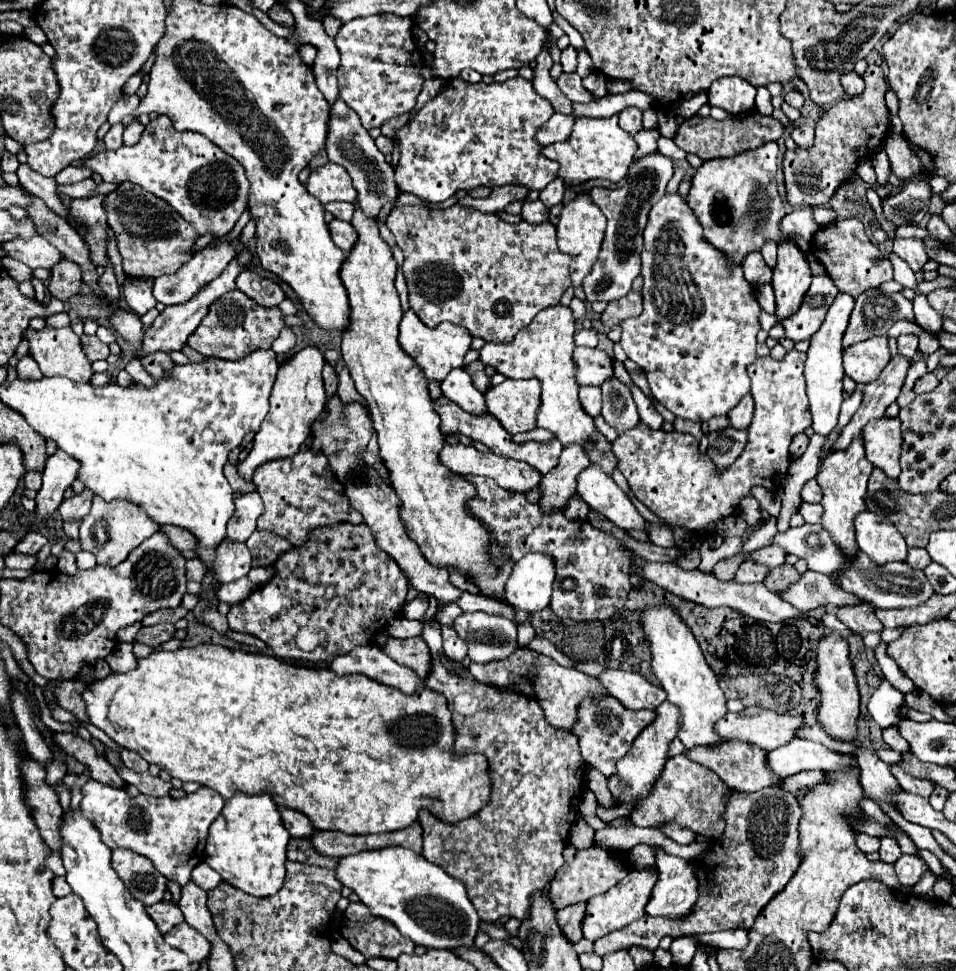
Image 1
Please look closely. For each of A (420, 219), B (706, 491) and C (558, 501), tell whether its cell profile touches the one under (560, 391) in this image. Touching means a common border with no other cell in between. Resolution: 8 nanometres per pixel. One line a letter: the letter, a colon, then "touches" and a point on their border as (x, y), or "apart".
A: touches (523, 327)
B: touches (615, 455)
C: touches (582, 448)

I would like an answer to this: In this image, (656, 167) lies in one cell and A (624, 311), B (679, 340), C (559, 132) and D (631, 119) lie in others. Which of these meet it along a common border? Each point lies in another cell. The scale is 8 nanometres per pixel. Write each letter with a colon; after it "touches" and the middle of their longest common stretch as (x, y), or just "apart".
A: touches (627, 292)
B: touches (643, 231)
C: apart
D: apart

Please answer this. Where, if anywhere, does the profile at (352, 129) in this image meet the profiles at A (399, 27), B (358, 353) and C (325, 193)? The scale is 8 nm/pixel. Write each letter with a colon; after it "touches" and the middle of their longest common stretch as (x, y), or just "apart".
A: touches (355, 111)
B: touches (364, 213)
C: touches (349, 177)

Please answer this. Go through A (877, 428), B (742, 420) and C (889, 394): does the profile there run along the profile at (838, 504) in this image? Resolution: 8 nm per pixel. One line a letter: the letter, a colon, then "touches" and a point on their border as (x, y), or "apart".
A: touches (864, 452)
B: apart
C: touches (843, 449)

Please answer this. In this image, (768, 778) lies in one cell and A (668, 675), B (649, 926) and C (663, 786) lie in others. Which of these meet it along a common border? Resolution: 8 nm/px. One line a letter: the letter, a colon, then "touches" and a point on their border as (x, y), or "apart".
A: touches (704, 746)
B: touches (753, 791)
C: touches (709, 769)

